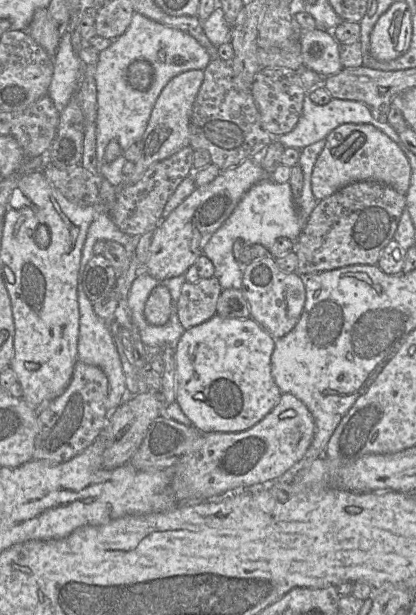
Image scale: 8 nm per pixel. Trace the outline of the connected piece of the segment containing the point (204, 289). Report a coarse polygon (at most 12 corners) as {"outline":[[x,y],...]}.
{"outline":[[214,276],[185,282],[177,314],[185,330],[216,315]]}

